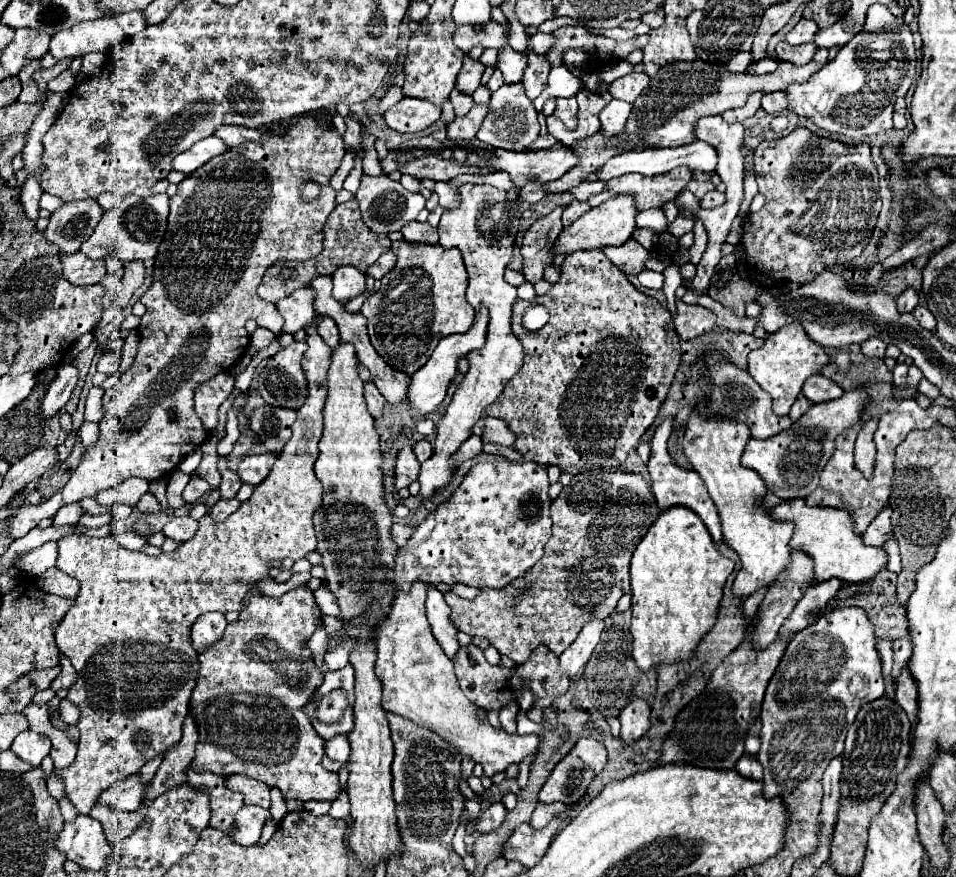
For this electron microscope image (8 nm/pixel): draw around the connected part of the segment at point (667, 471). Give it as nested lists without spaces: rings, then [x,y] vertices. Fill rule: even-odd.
[[[667,417],[655,429],[655,435],[651,439],[651,457],[649,457],[647,469],[649,469],[649,475],[651,475],[651,481],[653,481],[653,493],[655,493],[657,505],[661,509],[669,509],[673,505],[685,505],[685,507],[693,509],[701,517],[701,521],[705,523],[705,527],[709,529],[711,537],[715,541],[721,541],[721,523],[719,523],[719,517],[717,517],[717,507],[713,505],[707,489],[705,489],[705,483],[701,481],[701,477],[697,477],[697,473],[685,471],[685,469],[677,467],[673,463],[673,459],[669,457],[669,453],[667,453],[667,439],[671,435],[671,429],[673,429],[673,419]]]

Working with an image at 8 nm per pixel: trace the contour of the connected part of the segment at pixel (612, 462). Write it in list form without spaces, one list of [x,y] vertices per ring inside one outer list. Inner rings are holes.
[[[577,251],[567,255],[561,265],[561,281],[555,283],[547,295],[531,303],[541,303],[549,311],[549,321],[539,331],[527,331],[521,323],[527,301],[515,301],[511,321],[513,333],[517,333],[523,343],[525,363],[519,373],[507,381],[503,393],[485,413],[509,425],[515,433],[513,449],[517,449],[525,461],[555,465],[571,475],[583,473],[585,469],[619,467],[655,421],[681,361],[679,335],[675,333],[667,307],[655,297],[637,291],[627,275],[601,251]]]

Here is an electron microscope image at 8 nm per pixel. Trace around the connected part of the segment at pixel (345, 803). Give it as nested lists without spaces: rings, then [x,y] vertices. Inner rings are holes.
[[[342,792],[341,795],[332,802],[329,815],[335,819],[345,820],[350,817],[350,807],[348,794]]]

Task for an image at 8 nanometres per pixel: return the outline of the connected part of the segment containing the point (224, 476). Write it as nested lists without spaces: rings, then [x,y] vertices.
[[[225,461],[219,463],[219,471],[221,471],[221,485],[219,485],[219,493],[221,493],[221,499],[231,499],[237,495],[241,483],[237,481],[237,475],[235,471],[229,471]]]

